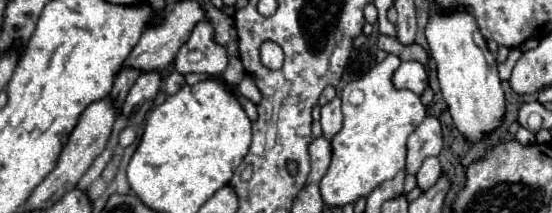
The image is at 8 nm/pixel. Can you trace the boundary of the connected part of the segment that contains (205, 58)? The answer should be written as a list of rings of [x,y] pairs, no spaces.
[[[208,21],[196,23],[190,39],[180,47],[174,61],[174,69],[182,75],[188,73],[222,75],[226,65],[228,65],[226,47],[216,43],[214,27]]]

